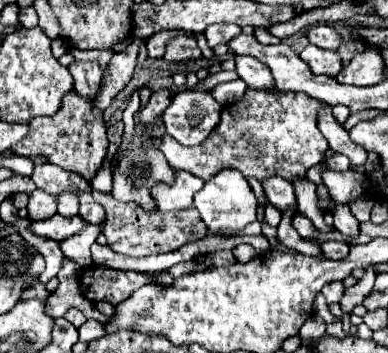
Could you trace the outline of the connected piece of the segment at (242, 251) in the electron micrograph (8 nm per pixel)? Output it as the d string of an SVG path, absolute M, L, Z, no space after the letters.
M242 243L233 249L233 255L239 263L246 263L256 256L250 244Z

